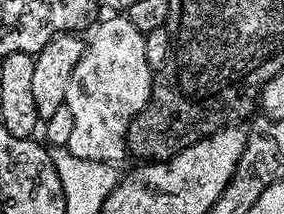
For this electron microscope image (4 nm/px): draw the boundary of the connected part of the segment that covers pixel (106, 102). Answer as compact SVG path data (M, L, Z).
M108 16L105 22L95 23L96 31L92 39L87 39L82 60L78 60L78 68L74 68L74 76L70 76L70 84L66 88L64 105L70 108L70 116L74 119L74 128L70 132L67 150L82 160L95 162L119 163L120 157L128 154L128 129L130 120L142 112L152 91L154 72L146 60L146 40L144 33L134 24L130 24L127 16Z

